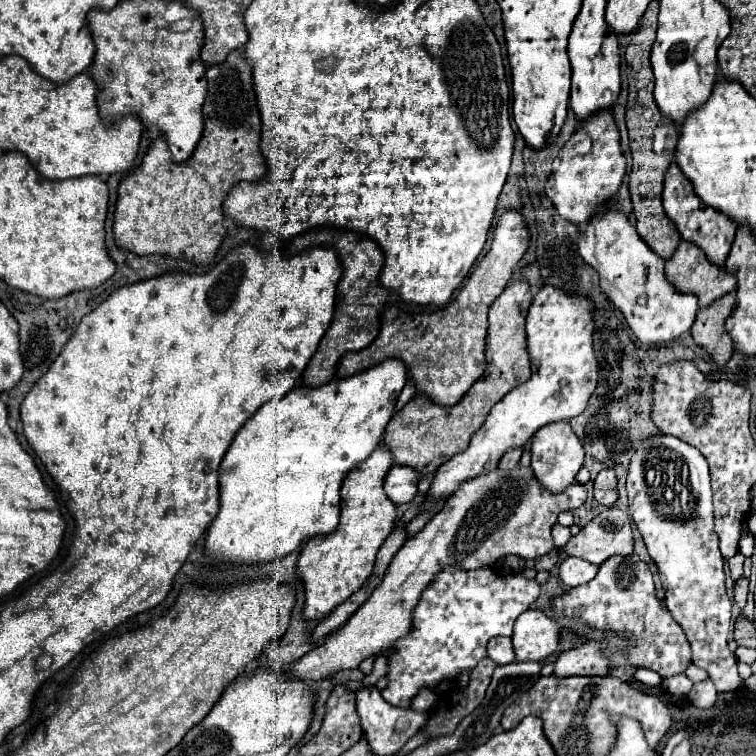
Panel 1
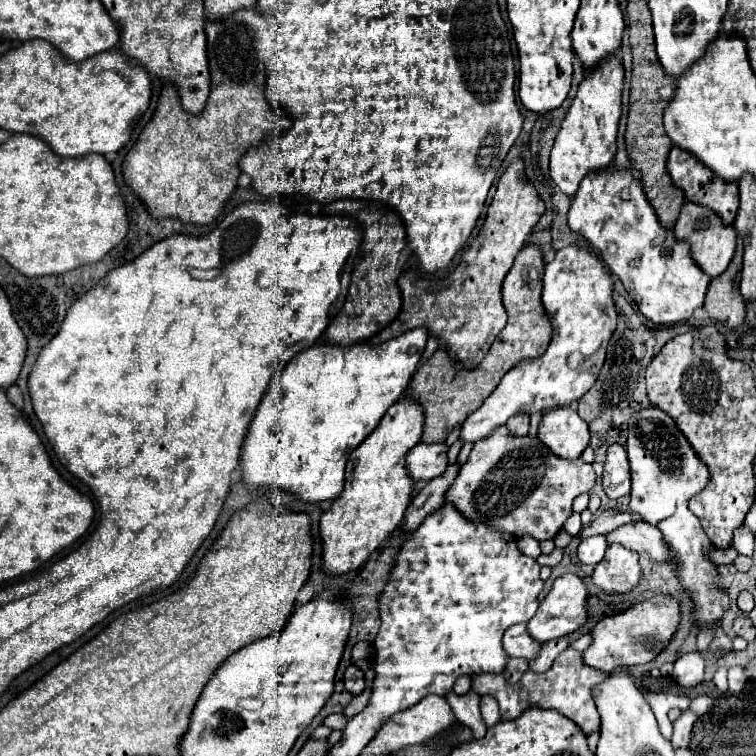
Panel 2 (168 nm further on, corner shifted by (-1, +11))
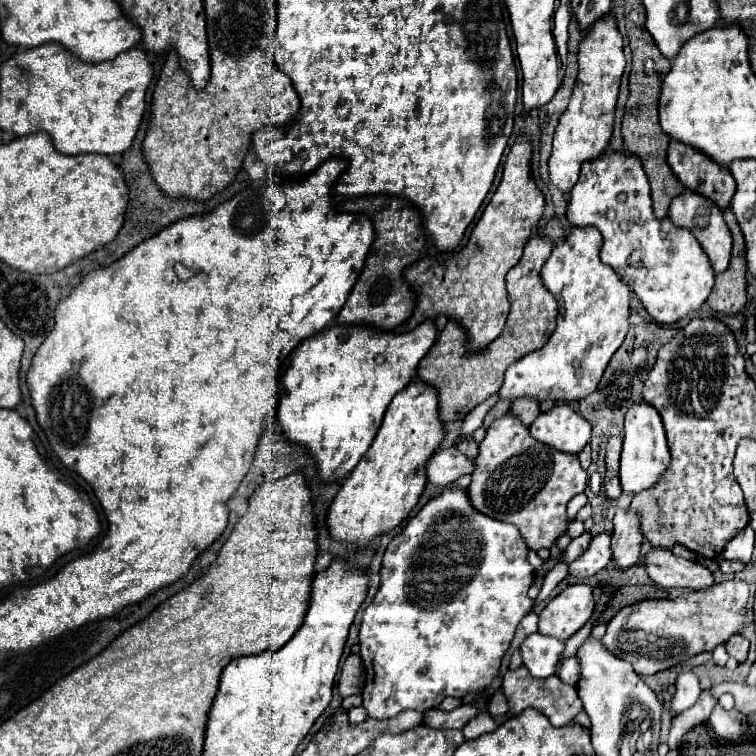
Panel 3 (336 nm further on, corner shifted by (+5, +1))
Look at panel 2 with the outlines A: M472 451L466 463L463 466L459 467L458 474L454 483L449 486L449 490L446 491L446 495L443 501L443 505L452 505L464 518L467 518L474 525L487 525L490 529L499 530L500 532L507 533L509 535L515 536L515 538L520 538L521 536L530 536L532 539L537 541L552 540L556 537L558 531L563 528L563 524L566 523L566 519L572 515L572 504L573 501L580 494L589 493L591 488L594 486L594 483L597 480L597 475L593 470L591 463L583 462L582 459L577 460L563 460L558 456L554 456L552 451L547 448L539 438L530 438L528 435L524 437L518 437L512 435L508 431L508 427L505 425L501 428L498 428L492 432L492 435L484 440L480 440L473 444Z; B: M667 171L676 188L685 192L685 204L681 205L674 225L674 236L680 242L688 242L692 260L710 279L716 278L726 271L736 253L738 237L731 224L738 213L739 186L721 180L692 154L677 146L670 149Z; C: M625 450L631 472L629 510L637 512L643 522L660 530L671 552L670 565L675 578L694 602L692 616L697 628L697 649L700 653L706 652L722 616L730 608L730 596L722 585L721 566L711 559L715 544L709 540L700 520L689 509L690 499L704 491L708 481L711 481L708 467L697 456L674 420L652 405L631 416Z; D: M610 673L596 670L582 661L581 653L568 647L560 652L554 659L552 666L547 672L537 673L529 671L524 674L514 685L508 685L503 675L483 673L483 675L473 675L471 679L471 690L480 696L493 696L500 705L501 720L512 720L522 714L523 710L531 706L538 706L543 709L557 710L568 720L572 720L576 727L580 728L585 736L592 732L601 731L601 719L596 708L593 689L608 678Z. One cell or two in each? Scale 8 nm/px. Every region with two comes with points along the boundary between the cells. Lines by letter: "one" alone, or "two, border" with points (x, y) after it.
A: one
B: two, border (685, 202), (691, 201), (708, 207), (724, 224), (731, 225)
C: one
D: one

